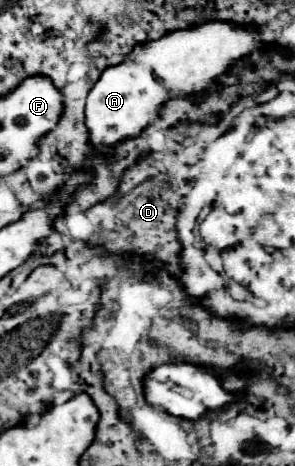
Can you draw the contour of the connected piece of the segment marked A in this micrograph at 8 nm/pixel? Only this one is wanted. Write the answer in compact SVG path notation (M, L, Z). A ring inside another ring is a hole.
M223 21L167 33L159 41L137 45L133 49L133 59L105 69L86 99L85 124L91 133L91 143L103 149L139 135L141 129L157 119L157 113L167 99L185 95L201 97L205 91L217 89L217 85L213 85L215 77L231 71L233 61L249 55L255 47L259 47L259 43L253 25L239 27Z

